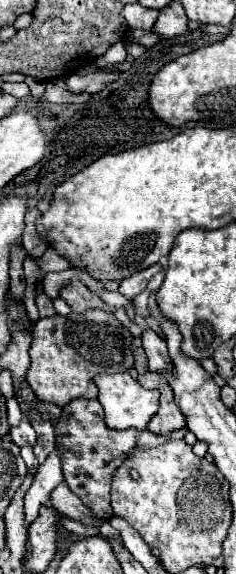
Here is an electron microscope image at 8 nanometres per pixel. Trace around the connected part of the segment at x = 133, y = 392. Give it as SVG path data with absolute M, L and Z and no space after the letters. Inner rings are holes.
M128 371L116 373L116 375L100 375L96 377L96 387L98 387L98 401L102 403L106 411L106 425L108 429L146 429L148 421L154 417L158 409L158 391L148 391L144 389Z

